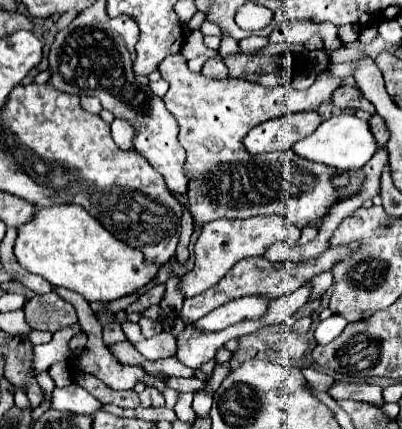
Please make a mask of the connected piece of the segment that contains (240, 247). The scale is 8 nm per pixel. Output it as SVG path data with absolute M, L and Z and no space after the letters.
M255 216L255 218L247 218L247 220L215 220L215 222L207 222L207 226L203 226L197 242L195 242L195 262L193 262L193 270L187 272L183 276L183 294L185 298L189 296L197 296L199 292L207 290L211 286L211 282L217 282L223 278L223 274L227 274L227 270L249 256L261 256L265 252L267 246L271 246L273 242L285 242L289 246L297 244L301 230L297 226L293 226L291 222L287 222L285 218L279 216Z

